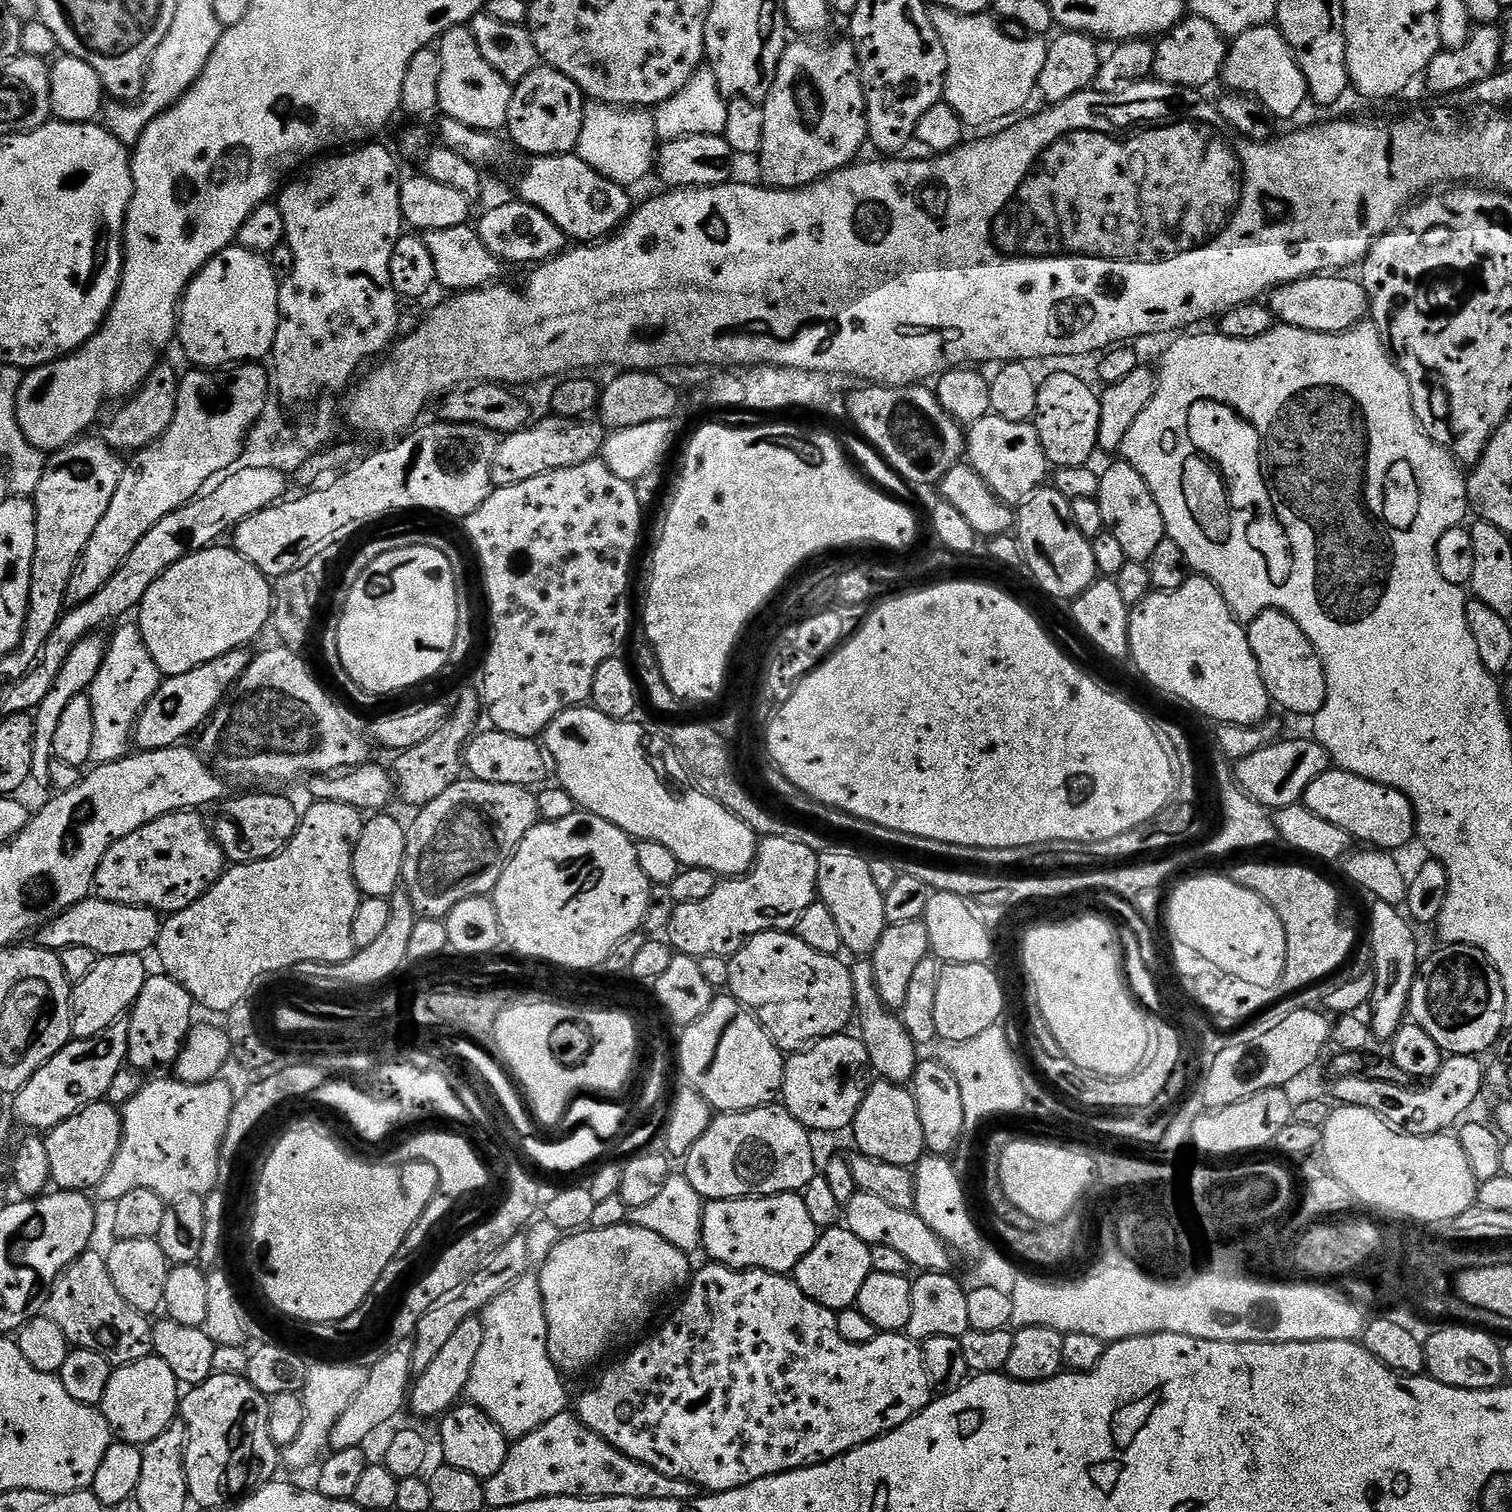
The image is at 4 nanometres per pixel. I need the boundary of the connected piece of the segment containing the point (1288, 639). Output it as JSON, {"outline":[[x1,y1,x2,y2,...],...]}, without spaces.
{"outline":[[1271,608,1247,625,1250,650,1258,662,1269,697,1296,716,1315,717,1328,697,1324,664,1306,634,1284,612]]}

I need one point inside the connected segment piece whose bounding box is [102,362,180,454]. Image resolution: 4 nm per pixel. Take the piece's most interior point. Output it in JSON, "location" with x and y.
{"location":[144,417]}

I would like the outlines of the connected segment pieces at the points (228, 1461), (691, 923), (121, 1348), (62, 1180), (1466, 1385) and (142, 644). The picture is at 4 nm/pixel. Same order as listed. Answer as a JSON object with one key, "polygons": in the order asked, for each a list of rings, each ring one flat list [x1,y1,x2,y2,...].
{"polygons":[[[247,1375,218,1376,189,1387,183,1393,179,1415,188,1428,188,1441,184,1451,184,1465,188,1479,188,1495,191,1503,200,1508,224,1508,237,1503,264,1487,273,1479,276,1467,281,1467,282,1452,270,1438,269,1397,261,1394,248,1380]],[[766,836,759,841,756,860,743,876,724,878,717,883,710,898,702,902,686,902,676,905,674,918,666,933,667,943,681,956,726,956,731,958,751,936,763,932,792,932,798,926,798,918,811,904,817,903,818,854,802,842,794,842,781,836]],[[95,1250,83,1252,57,1278,44,1303,44,1312,66,1334,69,1345,102,1354,114,1366,138,1362,153,1355,152,1324,145,1313,134,1310,114,1287,108,1261]],[[112,1102,87,1104,82,1111,66,1118,66,1122,47,1133,44,1141,46,1154,50,1154,51,1183,66,1192,94,1190,102,1178,106,1178,106,1170,110,1170,110,1162,114,1162,120,1149,123,1133,121,1109]],[[1440,1326,1429,1340,1423,1341,1424,1366,1427,1375,1446,1386,1454,1386,1462,1390,1490,1390,1501,1387,1504,1378,1504,1348,1496,1345,1497,1337,1476,1326]],[[135,623,123,624,110,636,104,661,90,689,94,710,93,765,114,762,129,755,134,744,136,719,140,717,146,702,150,702,150,698,154,698,154,694,160,689,162,673,154,658,150,658,150,650,146,650,146,642,139,627]]]}

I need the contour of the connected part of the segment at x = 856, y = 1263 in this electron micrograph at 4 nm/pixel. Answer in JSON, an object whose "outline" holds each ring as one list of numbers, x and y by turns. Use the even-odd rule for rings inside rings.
{"outline":[[846,1226,823,1229,817,1235,814,1250,798,1262,794,1273,796,1285,814,1302,839,1310,851,1308,872,1270,872,1249,862,1238,858,1238]]}

